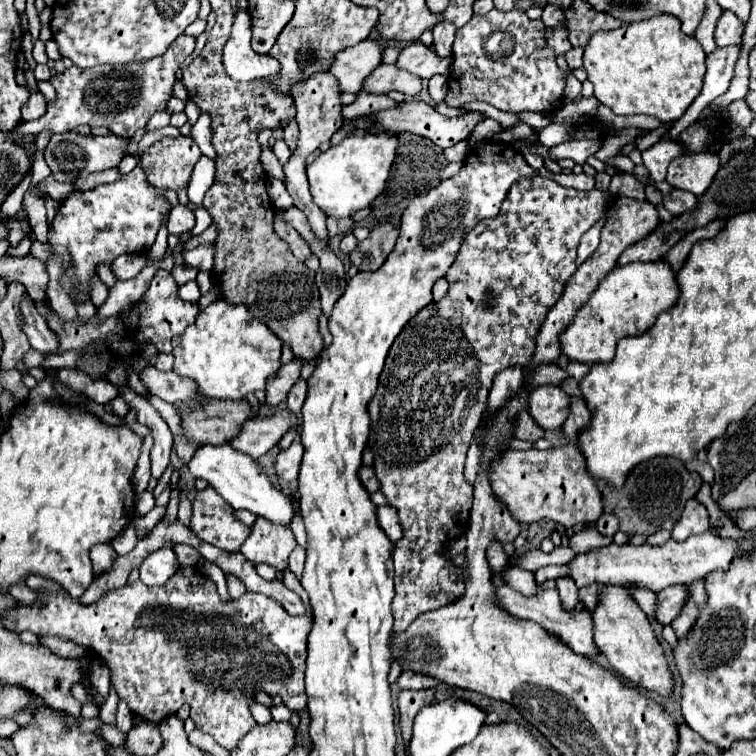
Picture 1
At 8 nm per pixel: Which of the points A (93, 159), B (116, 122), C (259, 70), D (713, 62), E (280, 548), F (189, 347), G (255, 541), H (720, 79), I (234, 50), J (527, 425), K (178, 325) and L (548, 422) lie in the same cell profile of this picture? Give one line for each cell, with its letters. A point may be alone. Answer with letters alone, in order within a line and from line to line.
A
B
C I
D H
E G
F
J
K
L

